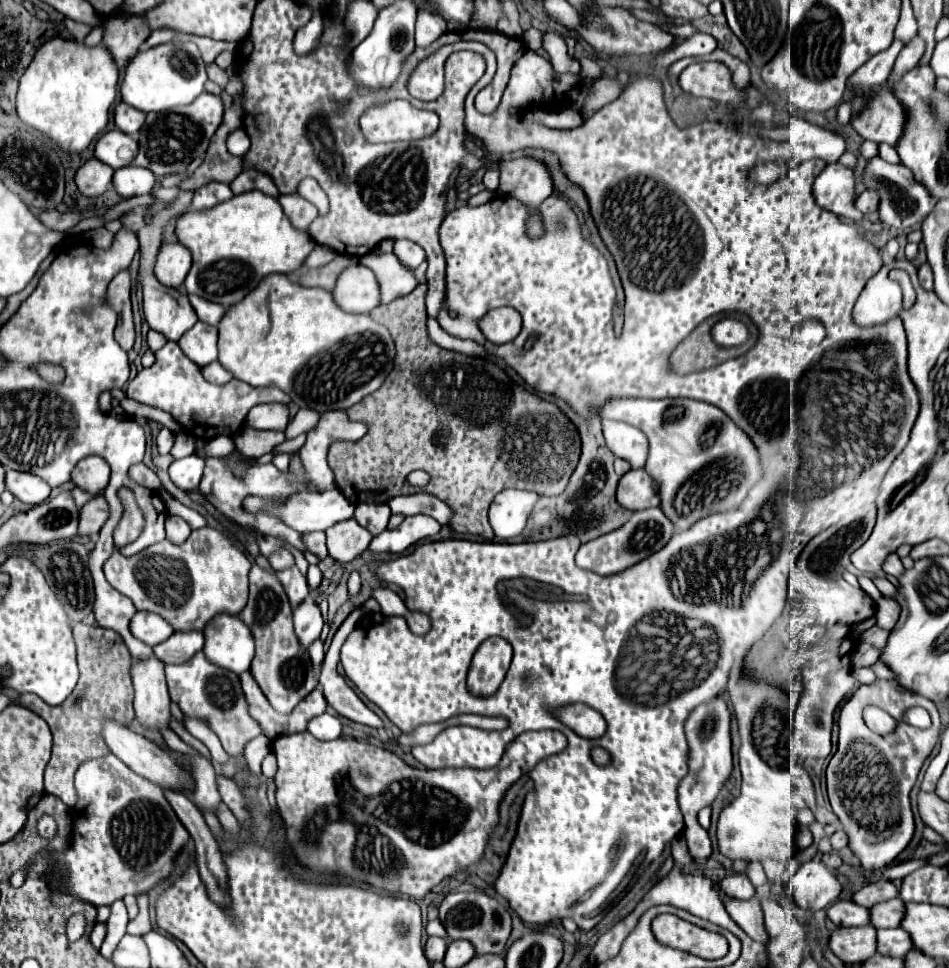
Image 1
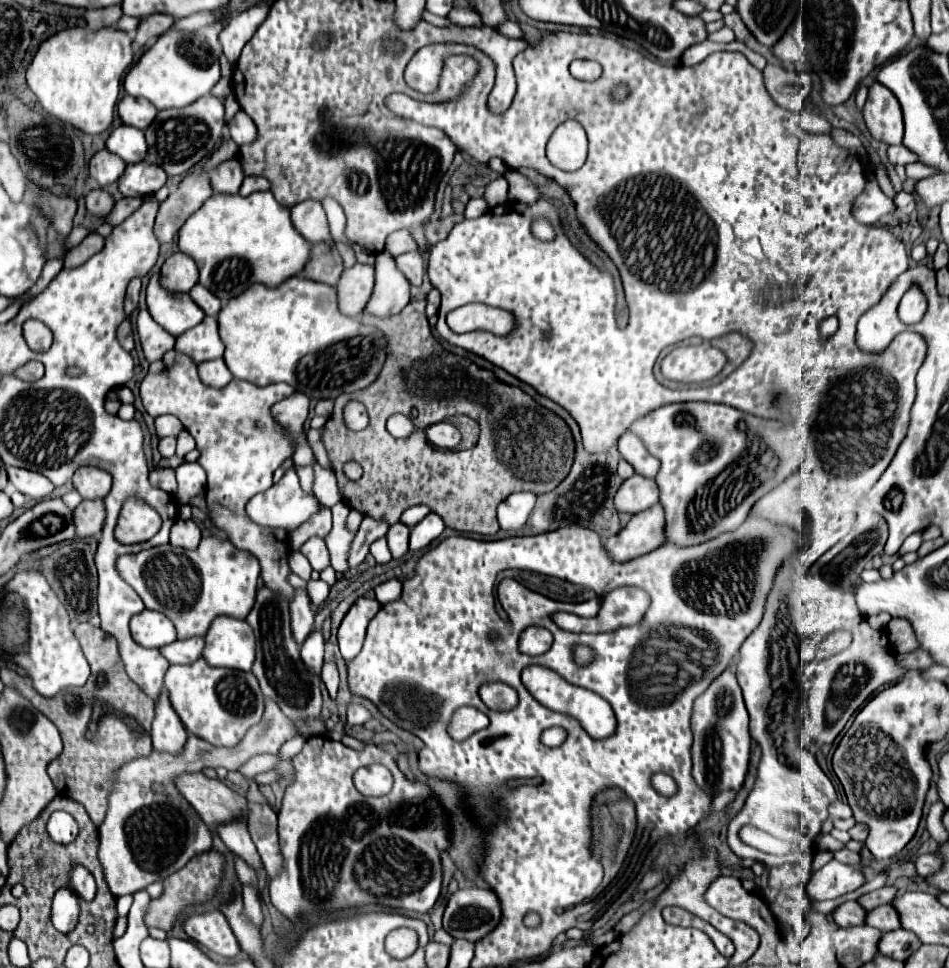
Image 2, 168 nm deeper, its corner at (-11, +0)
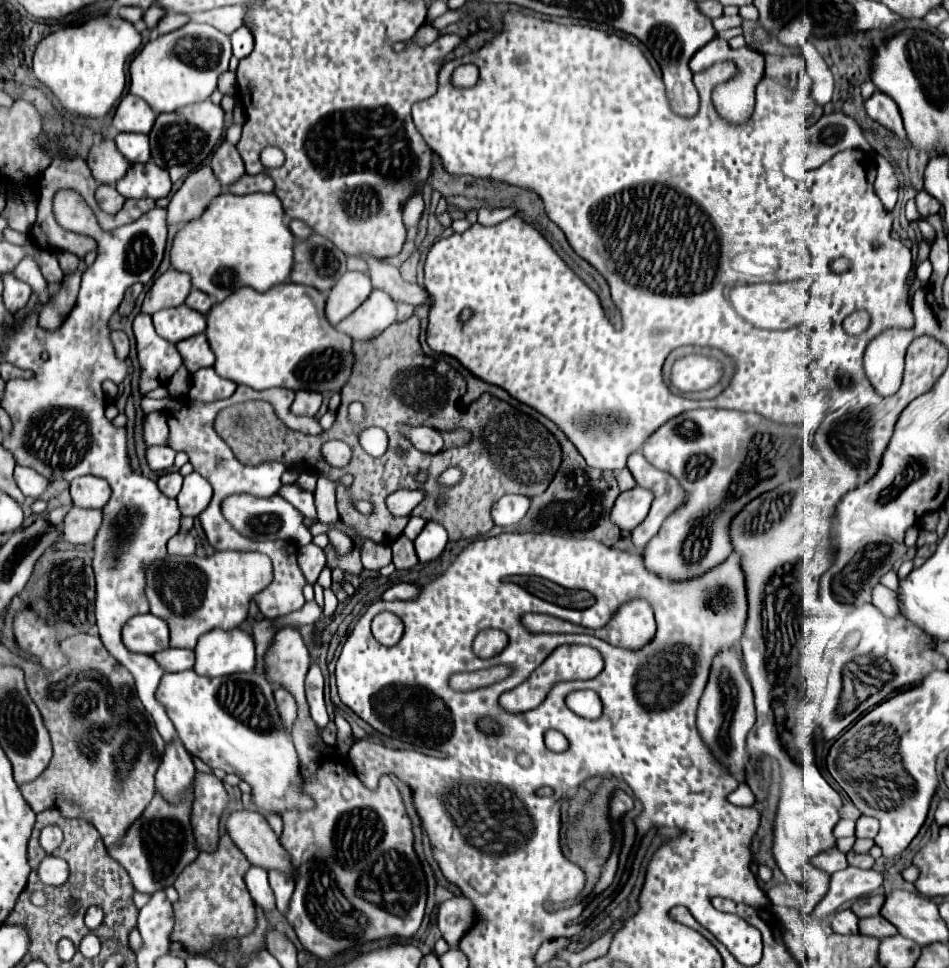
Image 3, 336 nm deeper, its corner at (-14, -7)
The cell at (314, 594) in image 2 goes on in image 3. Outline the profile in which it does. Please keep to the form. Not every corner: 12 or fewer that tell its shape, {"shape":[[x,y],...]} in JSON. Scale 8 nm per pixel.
{"shape":[[312,600],[288,616],[276,618],[278,626],[314,624],[322,608]]}

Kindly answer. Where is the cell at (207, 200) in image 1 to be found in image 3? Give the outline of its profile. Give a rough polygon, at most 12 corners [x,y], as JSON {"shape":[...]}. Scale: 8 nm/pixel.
{"shape":[[226,140],[210,168],[224,190],[246,174],[236,146]]}

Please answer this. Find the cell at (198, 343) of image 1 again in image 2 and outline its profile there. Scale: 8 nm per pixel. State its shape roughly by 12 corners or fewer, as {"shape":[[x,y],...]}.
{"shape":[[217,319],[179,335],[175,351],[195,363],[223,357]]}

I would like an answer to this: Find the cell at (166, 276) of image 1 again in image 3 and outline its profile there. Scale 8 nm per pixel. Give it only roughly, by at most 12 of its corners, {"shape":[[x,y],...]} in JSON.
{"shape":[[170,268],[154,280],[142,312],[180,306],[192,290],[186,272]]}

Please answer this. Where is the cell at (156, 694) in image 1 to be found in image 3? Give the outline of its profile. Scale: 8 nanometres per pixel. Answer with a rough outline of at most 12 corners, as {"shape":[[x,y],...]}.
{"shape":[[178,738],[166,744],[156,790],[178,800],[196,776]]}

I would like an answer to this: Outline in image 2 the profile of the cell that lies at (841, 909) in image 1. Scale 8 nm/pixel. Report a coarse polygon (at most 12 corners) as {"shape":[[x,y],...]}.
{"shape":[[857,901],[833,911],[837,927],[863,925],[867,911]]}

